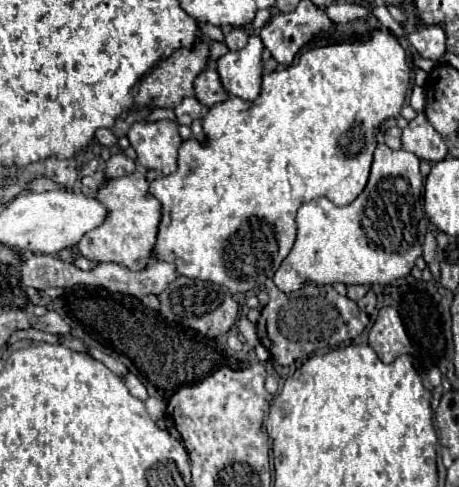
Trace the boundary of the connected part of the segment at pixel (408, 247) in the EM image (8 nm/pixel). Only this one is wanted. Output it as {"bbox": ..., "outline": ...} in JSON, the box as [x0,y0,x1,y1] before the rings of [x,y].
{"bbox":[273,143,429,293],"outline":[[[379,143],[373,155],[371,175],[363,193],[345,207],[335,207],[329,199],[313,199],[303,203],[297,211],[297,239],[291,253],[277,269],[273,281],[283,293],[293,293],[303,285],[387,285],[395,279],[403,279],[415,267],[415,259],[421,255],[421,243],[427,233],[429,219],[423,211],[423,177],[419,173],[419,157],[409,151],[393,151]]]}

